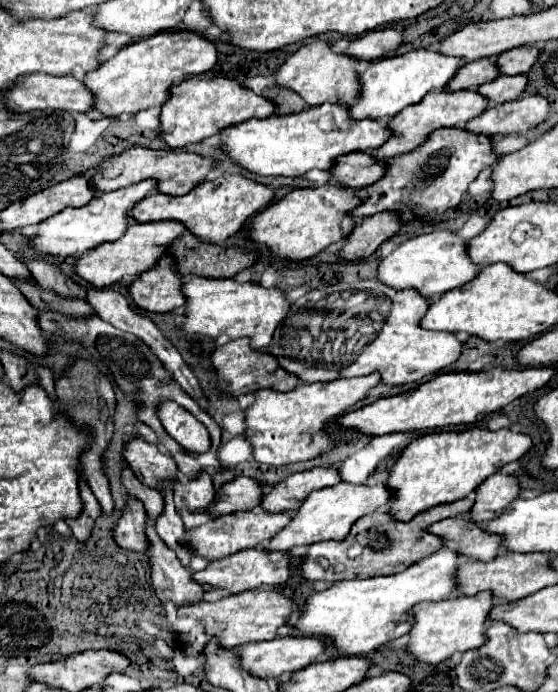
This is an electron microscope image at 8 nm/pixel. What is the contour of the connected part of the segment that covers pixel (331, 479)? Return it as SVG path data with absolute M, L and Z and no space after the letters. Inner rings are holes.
M317 466L305 472L297 472L283 482L279 482L275 488L267 490L261 504L267 512L295 512L303 504L303 498L309 496L311 492L339 484L341 476L339 470L329 466Z

